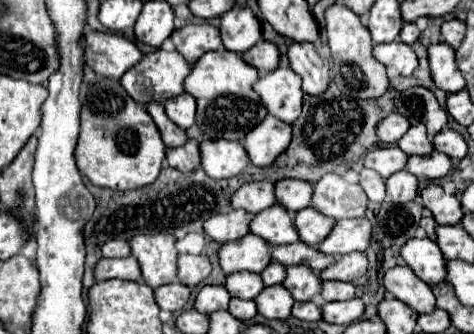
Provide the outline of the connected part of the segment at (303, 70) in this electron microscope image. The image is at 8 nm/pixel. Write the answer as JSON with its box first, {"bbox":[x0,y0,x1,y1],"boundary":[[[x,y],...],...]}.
{"bbox":[289,42,331,96],"boundary":[[[303,42],[303,44],[291,44],[289,52],[289,66],[293,72],[297,72],[303,78],[303,90],[307,94],[321,96],[327,92],[331,74],[329,74],[329,60],[323,58],[313,44]]]}

